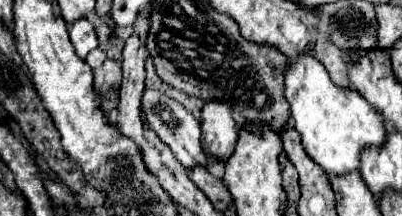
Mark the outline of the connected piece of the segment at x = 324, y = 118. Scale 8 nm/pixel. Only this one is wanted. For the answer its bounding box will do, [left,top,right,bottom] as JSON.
[285,55,385,175]

